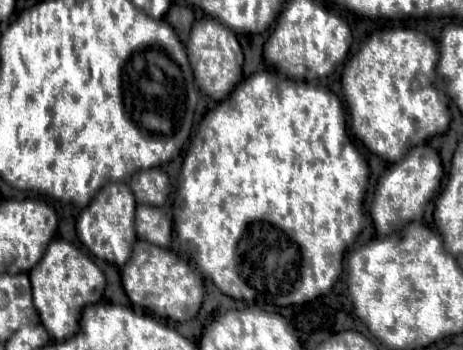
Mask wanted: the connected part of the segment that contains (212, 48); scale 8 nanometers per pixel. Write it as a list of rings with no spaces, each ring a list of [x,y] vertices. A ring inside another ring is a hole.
[[[206,17],[192,27],[186,49],[188,49],[188,59],[194,71],[194,81],[202,89],[202,93],[206,93],[214,101],[226,99],[232,87],[242,79],[244,55],[242,55],[236,35],[218,19]]]

